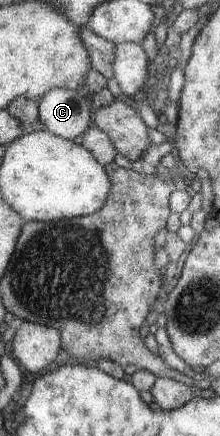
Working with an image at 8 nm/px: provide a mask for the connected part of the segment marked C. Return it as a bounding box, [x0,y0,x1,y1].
[39,88,93,140]

